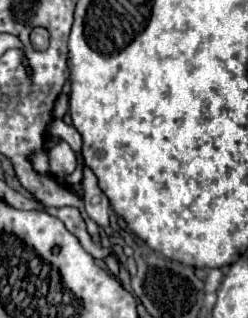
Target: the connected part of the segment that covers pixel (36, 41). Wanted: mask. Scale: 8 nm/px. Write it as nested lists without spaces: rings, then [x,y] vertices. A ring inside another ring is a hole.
[[[38,26],[38,28],[36,28],[36,30],[32,30],[32,34],[30,34],[30,42],[34,50],[46,50],[49,46],[48,30],[44,30],[44,28],[40,28],[40,26]]]

